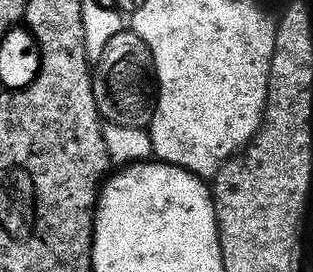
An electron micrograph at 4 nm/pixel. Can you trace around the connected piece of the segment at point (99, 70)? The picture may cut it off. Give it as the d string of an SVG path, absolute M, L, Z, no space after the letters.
M130 28L110 36L106 52L94 64L92 91L101 119L114 126L147 127L156 109L152 53L144 41Z

